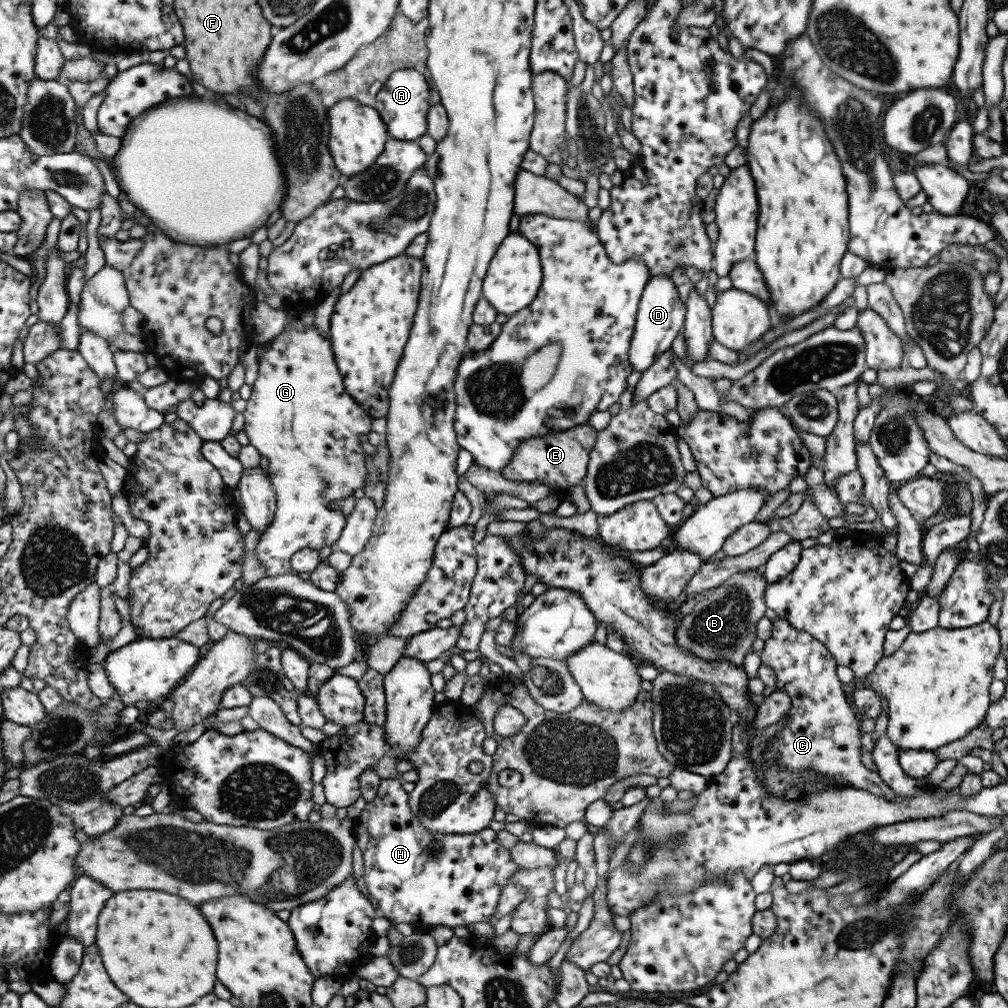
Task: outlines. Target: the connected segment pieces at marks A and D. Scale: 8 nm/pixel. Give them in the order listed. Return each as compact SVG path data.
M403 68L390 72L387 80L382 83L380 90L376 93L374 107L383 118L389 138L413 141L427 134L427 112L431 104L431 90L433 90L428 79L414 68Z
M670 276L648 278L638 300L633 334L629 340L629 347L627 347L627 360L632 370L643 373L655 362L659 354L670 349L675 335L681 331L684 312L684 304L679 301L677 290Z

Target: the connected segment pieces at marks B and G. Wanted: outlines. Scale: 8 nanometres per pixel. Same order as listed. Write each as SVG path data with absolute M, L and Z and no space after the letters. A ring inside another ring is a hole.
M737 571L711 589L711 594L695 603L689 614L682 618L675 631L676 643L703 660L727 660L732 666L741 665L756 637L757 620L766 608L763 595L767 584L759 571Z
M298 315L296 320L289 322L286 329L273 342L269 342L267 353L260 359L257 382L252 386L251 397L247 400L246 409L243 412L245 416L243 430L249 435L250 442L253 443L253 446L256 446L257 450L260 450L260 453L267 458L269 462L267 471L271 474L273 486L276 488L276 494L278 496L278 509L275 521L260 535L260 540L255 548L256 557L266 566L267 577L281 576L293 572L293 555L301 552L303 549L314 548L321 550L339 541L344 528L348 524L348 517L341 510L331 508L331 503L335 503L336 500L345 500L349 496L353 497L353 493L357 488L364 489L365 484L367 484L367 455L363 452L363 448L361 448L361 436L371 432L371 420L373 417L348 393L347 386L344 385L344 375L340 373L340 367L337 366L336 359L336 355L333 353L332 339L330 337L329 339L325 339L325 337L321 336L319 330L314 325L305 327Z

